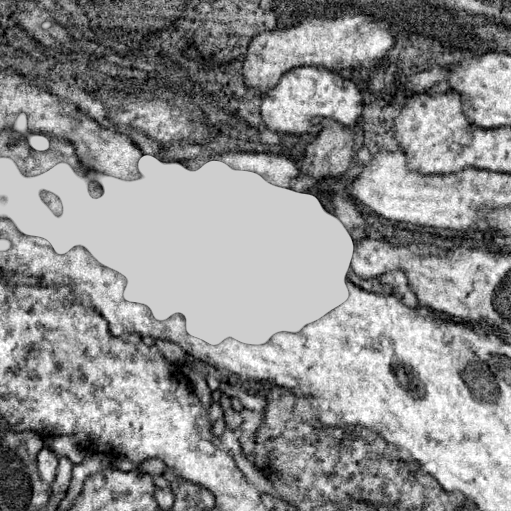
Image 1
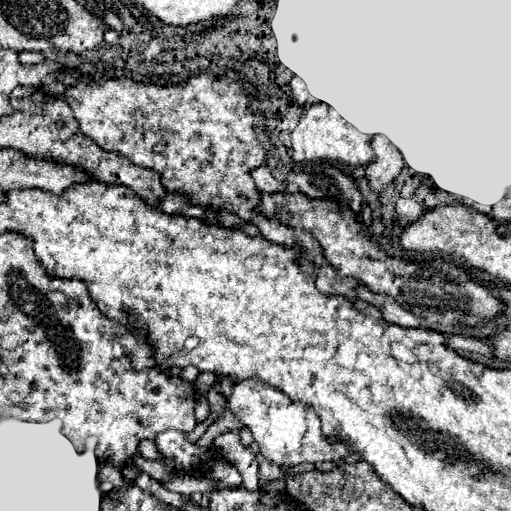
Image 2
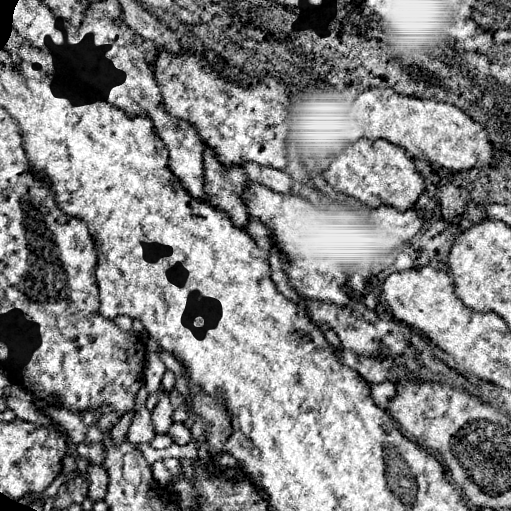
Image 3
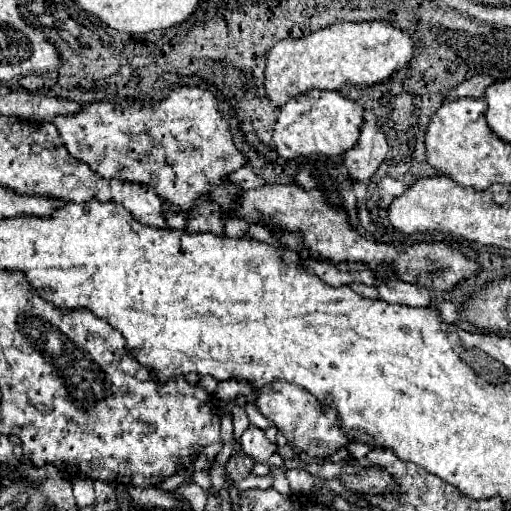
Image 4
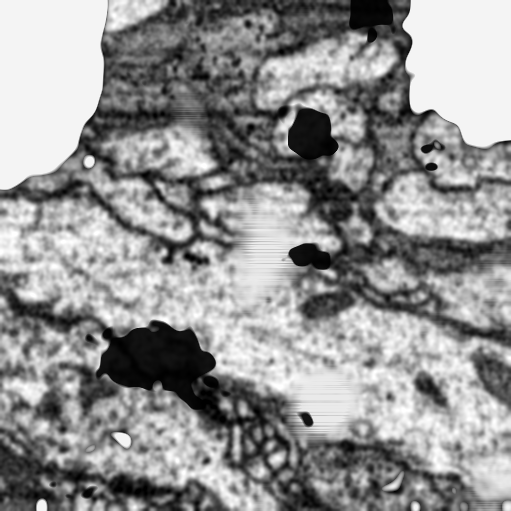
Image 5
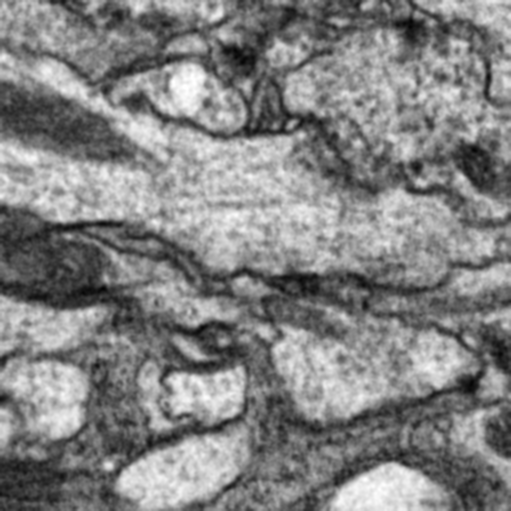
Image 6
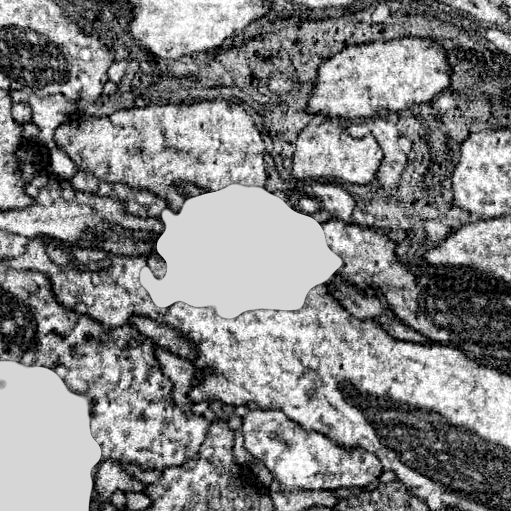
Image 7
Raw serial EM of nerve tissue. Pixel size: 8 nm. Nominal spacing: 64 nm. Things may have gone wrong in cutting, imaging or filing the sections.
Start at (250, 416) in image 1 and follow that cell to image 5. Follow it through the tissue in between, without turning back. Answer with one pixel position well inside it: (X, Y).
(278, 458)

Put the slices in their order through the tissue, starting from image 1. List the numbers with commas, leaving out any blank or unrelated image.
1, 5, 3, 4, 2, 6, 7

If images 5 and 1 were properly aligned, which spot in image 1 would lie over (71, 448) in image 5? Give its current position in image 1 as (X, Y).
(40, 407)

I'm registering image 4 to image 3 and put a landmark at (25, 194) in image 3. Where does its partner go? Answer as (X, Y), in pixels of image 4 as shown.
(26, 321)

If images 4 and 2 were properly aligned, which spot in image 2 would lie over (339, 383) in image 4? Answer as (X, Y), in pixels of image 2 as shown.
(322, 393)

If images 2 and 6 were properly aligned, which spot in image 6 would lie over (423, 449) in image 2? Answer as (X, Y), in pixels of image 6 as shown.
(46, 108)

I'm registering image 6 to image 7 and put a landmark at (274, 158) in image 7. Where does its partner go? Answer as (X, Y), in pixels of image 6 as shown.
(264, 380)

